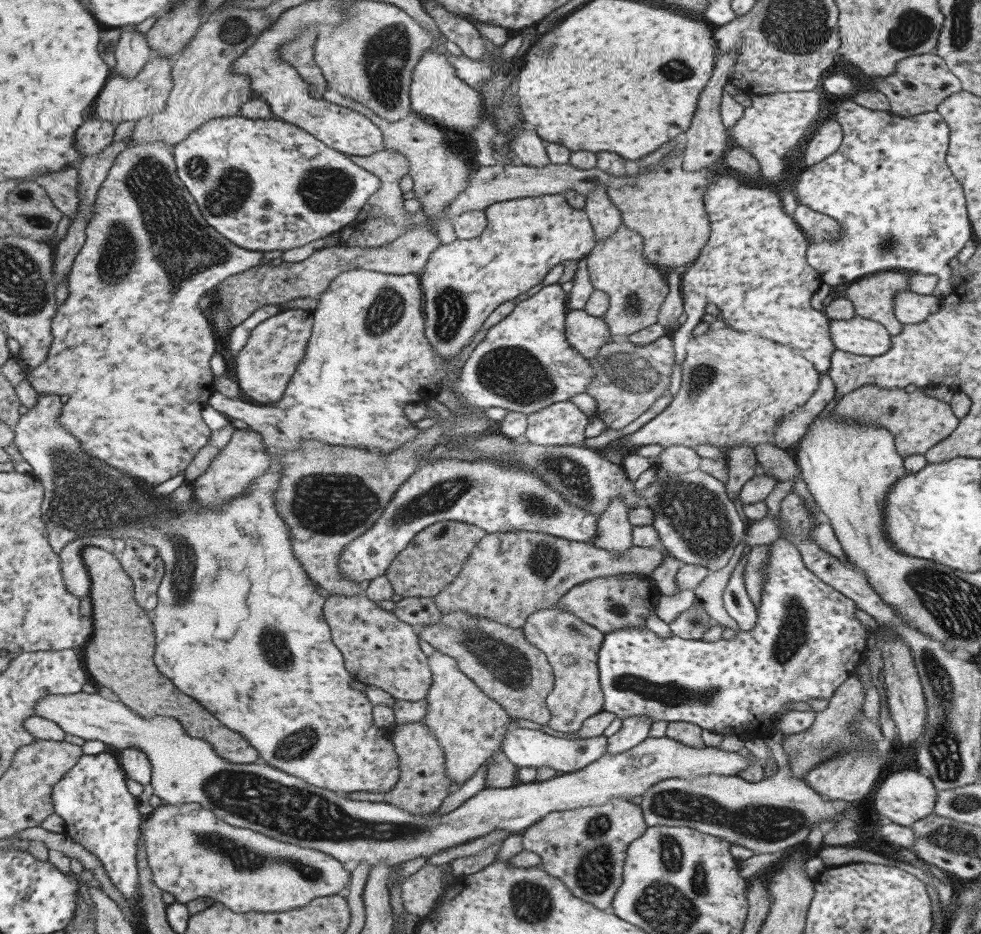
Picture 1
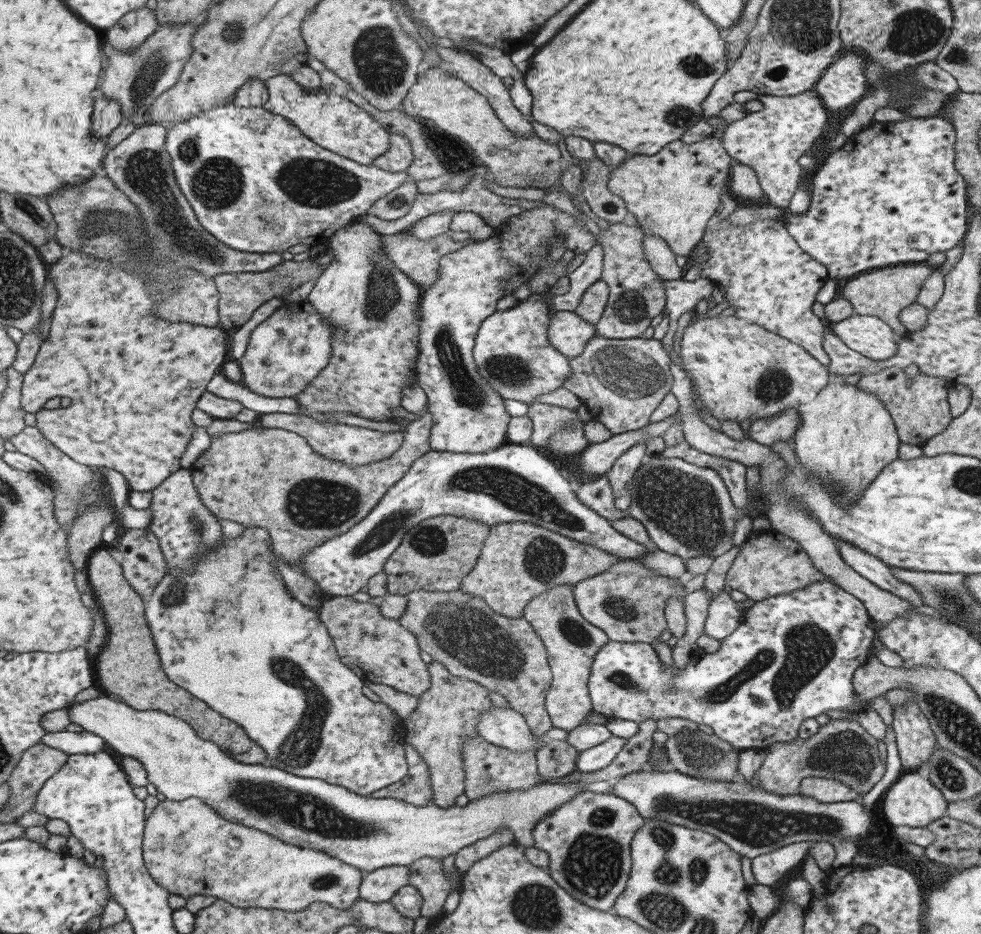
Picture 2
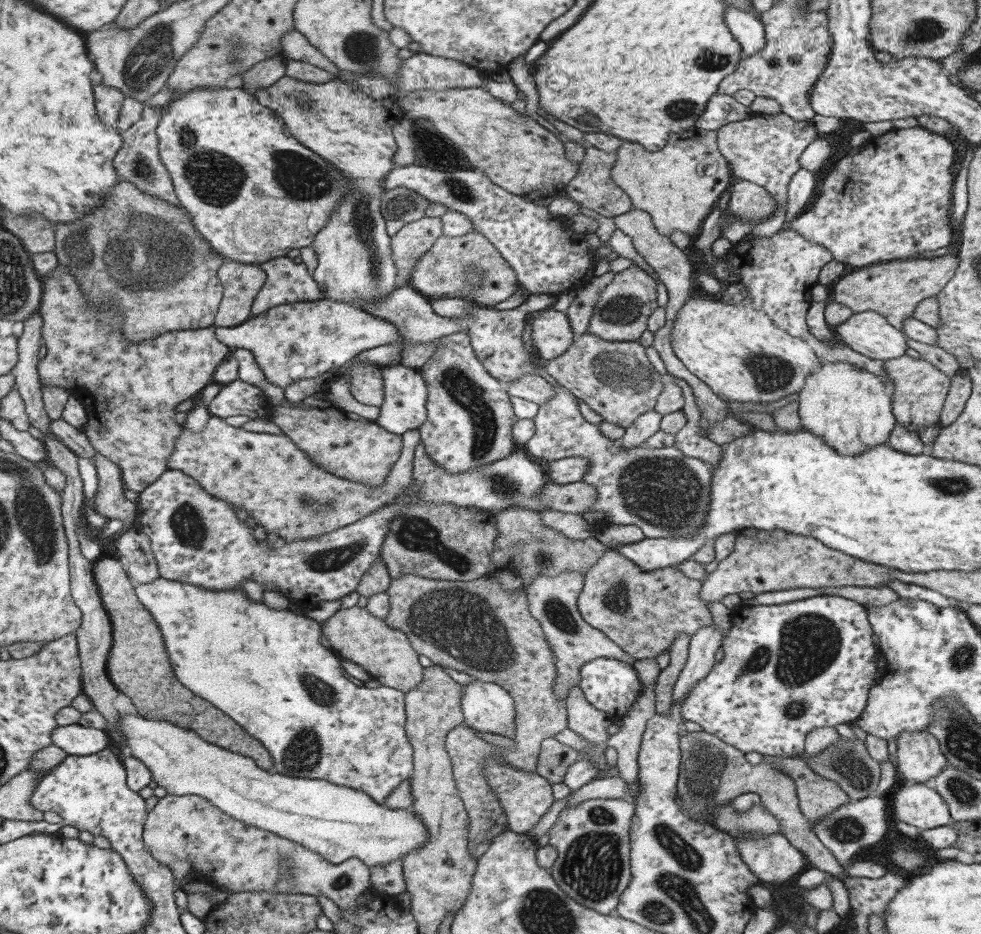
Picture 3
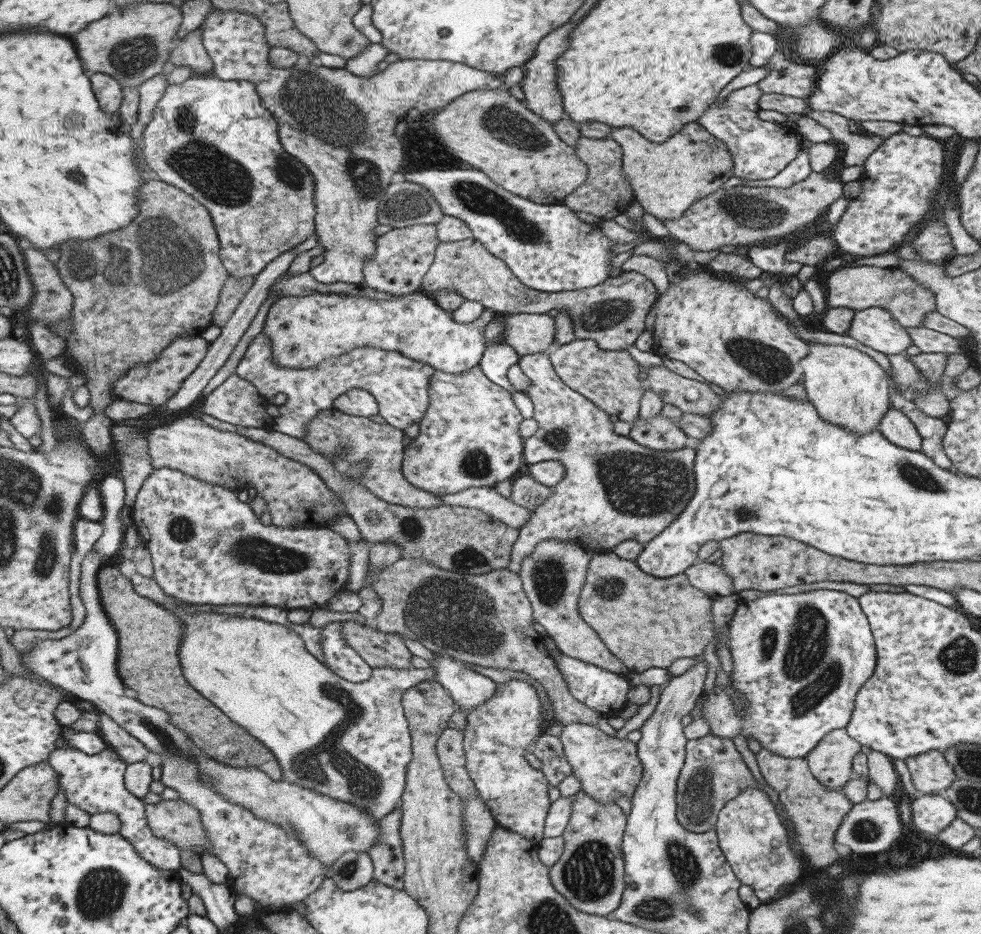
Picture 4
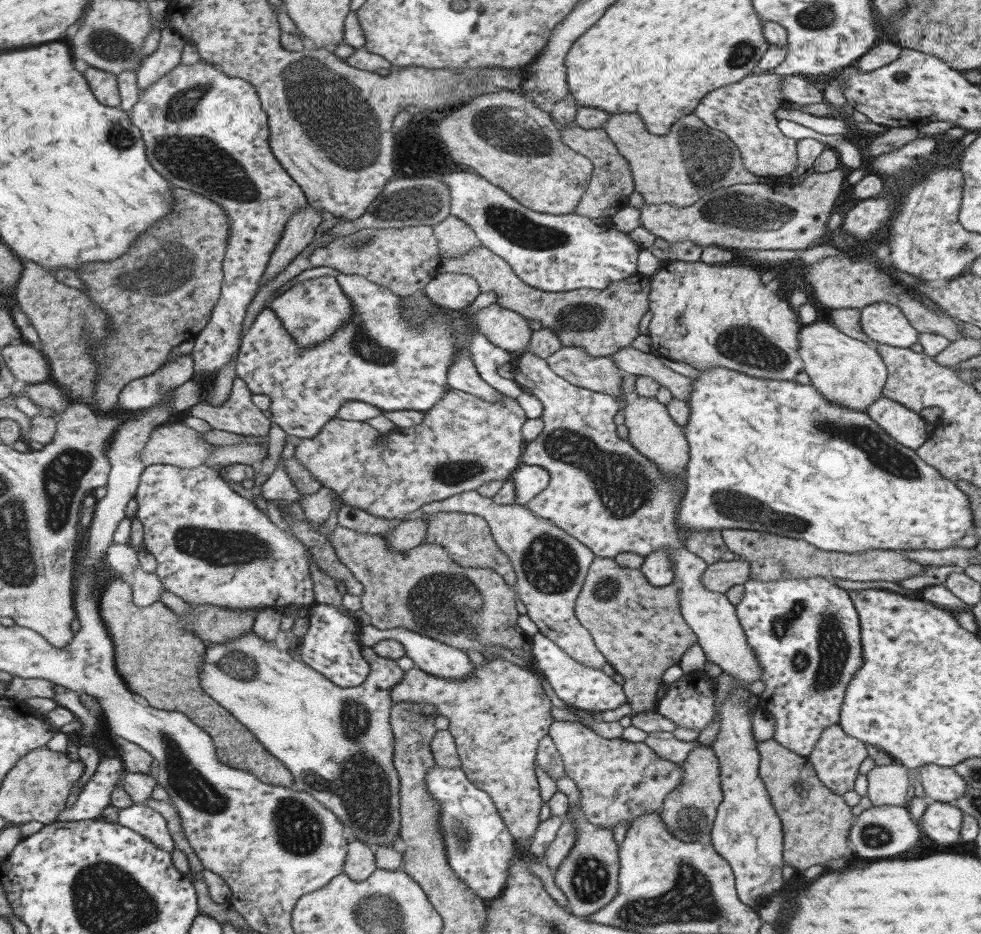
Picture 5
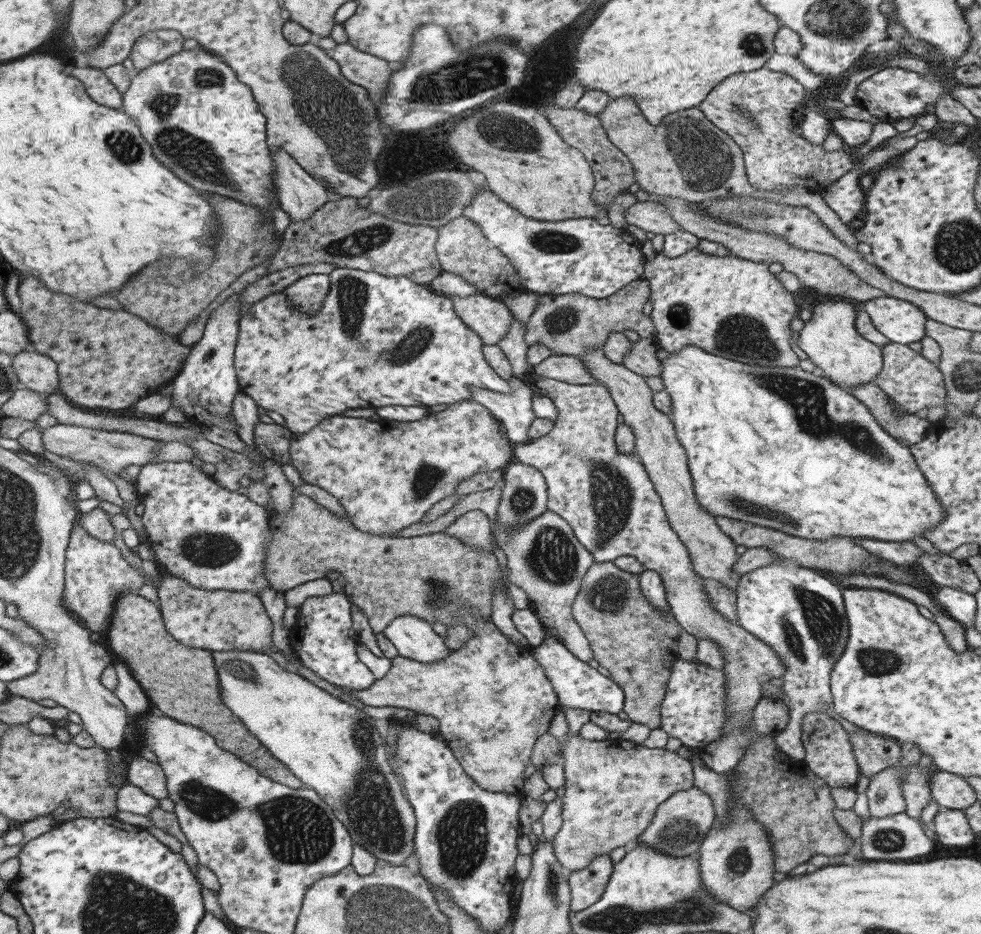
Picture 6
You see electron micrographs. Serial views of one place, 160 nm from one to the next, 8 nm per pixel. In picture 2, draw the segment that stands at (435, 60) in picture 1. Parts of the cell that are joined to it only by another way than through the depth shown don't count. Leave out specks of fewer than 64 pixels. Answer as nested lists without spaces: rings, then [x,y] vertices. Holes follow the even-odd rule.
[[[429,67],[415,84],[410,86],[407,96],[402,101],[405,114],[427,118],[443,132],[461,138],[469,144],[474,155],[487,168],[495,183],[499,186],[517,188],[534,187],[546,190],[557,185],[557,178],[561,174],[559,158],[561,154],[556,144],[541,140],[535,134],[530,136],[516,136],[507,130],[503,123],[492,111],[488,100],[476,90],[459,80],[446,67]],[[545,176],[545,177],[539,177]]]

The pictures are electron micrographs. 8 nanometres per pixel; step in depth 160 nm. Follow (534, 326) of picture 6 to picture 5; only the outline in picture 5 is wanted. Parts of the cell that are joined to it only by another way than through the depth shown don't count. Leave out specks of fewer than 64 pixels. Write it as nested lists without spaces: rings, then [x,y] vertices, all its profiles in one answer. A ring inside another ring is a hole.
[[[482,245],[461,253],[459,258],[443,258],[439,273],[472,277],[479,293],[493,293],[499,307],[514,311],[523,318],[536,320],[541,327],[555,331],[563,347],[580,346],[592,357],[609,357],[631,344],[638,335],[639,320],[648,310],[649,277],[640,273],[609,283],[603,290],[577,289],[567,293],[545,293],[527,286],[496,254]]]

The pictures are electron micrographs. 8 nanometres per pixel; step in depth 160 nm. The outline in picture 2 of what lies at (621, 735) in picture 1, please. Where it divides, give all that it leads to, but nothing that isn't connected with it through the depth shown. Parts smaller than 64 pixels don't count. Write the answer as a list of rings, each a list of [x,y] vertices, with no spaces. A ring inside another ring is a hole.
[[[611,735],[605,742],[579,752],[574,764],[573,776],[577,777],[580,772],[589,773],[605,768],[611,764],[611,760],[617,756],[625,742],[625,739]]]

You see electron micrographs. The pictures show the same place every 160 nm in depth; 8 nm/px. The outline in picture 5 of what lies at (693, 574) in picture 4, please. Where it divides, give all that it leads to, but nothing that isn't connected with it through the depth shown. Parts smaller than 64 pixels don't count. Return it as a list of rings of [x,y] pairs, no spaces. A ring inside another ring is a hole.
[[[746,560],[717,561],[706,565],[699,580],[703,588],[724,594],[732,586],[743,585],[748,580],[749,567]]]

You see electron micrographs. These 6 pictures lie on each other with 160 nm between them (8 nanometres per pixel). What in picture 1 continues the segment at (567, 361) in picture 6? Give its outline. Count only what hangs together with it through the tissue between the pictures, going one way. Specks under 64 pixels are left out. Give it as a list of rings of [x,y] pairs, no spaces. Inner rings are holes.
[[[668,334],[645,346],[637,346],[629,341],[609,341],[604,344],[598,354],[589,359],[593,377],[585,393],[595,399],[594,416],[601,419],[607,429],[621,430],[647,410],[656,398],[667,392],[673,365],[674,348]]]

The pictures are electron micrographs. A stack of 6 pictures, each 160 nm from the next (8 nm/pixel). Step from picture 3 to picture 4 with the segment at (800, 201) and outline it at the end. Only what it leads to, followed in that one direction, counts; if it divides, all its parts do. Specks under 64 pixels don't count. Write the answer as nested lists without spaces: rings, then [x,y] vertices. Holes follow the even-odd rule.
[[[801,138],[800,148],[796,157],[780,170],[774,177],[768,179],[757,179],[757,186],[772,186],[773,188],[789,188],[792,184],[805,180],[811,174],[809,158],[806,148],[811,143],[806,138]],[[777,242],[773,245],[751,246],[745,258],[762,272],[781,274],[783,277],[795,276],[802,265],[797,262],[787,263],[783,261],[784,255],[785,244]]]

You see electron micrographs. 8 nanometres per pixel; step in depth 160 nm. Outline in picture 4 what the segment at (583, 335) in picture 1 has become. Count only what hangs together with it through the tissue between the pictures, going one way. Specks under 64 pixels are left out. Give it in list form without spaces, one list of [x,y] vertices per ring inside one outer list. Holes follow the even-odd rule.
[[[503,314],[504,331],[502,342],[511,347],[519,357],[536,352],[546,352],[553,348],[554,344],[554,317],[545,314]]]

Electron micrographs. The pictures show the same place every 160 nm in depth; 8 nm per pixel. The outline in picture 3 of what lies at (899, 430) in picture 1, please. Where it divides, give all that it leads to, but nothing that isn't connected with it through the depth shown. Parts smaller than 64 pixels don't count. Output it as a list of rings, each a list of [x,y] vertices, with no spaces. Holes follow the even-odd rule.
[[[905,354],[899,358],[885,361],[883,369],[891,379],[892,388],[889,390],[891,410],[896,422],[905,430],[917,433],[920,428],[938,424],[944,398],[947,396],[950,378],[939,372],[935,366],[921,358],[911,358]]]

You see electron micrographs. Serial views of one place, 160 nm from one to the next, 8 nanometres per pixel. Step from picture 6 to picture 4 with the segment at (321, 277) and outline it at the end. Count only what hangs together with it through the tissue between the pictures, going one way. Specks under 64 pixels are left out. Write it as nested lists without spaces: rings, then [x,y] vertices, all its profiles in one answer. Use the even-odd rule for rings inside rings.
[[[423,292],[381,301],[315,293],[280,298],[271,306],[262,332],[272,340],[275,365],[279,367],[315,369],[334,356],[343,356],[360,346],[374,346],[459,376],[478,365],[484,351],[482,328],[493,316],[493,310],[484,308],[477,320],[459,324]]]

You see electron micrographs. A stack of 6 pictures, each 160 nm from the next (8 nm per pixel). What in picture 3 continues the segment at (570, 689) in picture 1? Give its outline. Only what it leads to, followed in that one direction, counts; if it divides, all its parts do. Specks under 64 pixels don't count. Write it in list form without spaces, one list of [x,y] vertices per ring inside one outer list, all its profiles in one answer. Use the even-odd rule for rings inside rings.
[[[564,570],[555,577],[538,574],[524,589],[529,614],[540,624],[554,657],[556,677],[552,694],[563,700],[572,686],[578,686],[579,669],[586,662],[594,658],[614,658],[631,665],[635,660],[624,653],[604,632],[589,626],[581,618],[576,607],[576,598],[582,584],[583,574]]]

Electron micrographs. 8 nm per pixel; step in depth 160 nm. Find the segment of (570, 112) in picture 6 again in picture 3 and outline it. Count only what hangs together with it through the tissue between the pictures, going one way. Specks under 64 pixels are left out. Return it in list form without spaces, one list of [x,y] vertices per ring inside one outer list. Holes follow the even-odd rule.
[[[590,146],[584,149],[583,158],[578,163],[576,175],[566,184],[564,191],[573,202],[601,214],[601,216],[613,217],[633,208],[629,197],[610,179],[610,168],[616,159],[616,151],[603,152]]]

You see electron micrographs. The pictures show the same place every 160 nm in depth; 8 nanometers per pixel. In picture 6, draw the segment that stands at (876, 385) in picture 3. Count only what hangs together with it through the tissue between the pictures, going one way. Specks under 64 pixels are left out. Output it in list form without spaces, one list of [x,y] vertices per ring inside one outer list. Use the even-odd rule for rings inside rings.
[[[829,298],[819,302],[815,304],[809,320],[797,332],[795,340],[815,367],[816,374],[841,389],[872,382],[881,371],[880,347],[857,334],[854,329],[856,313],[860,310],[861,304],[851,300],[847,302],[846,299]]]

